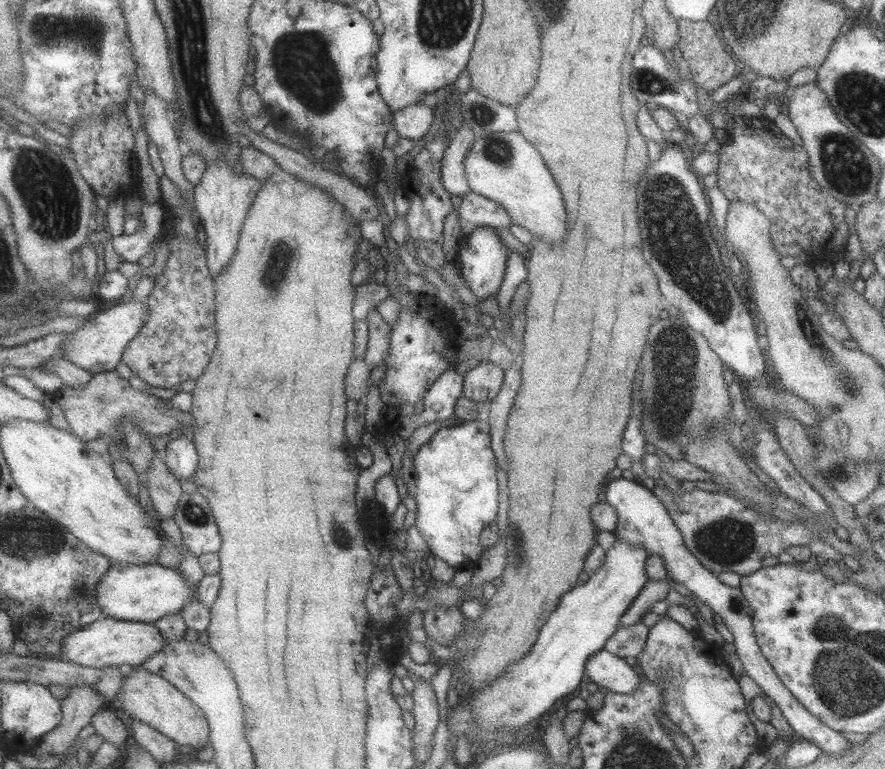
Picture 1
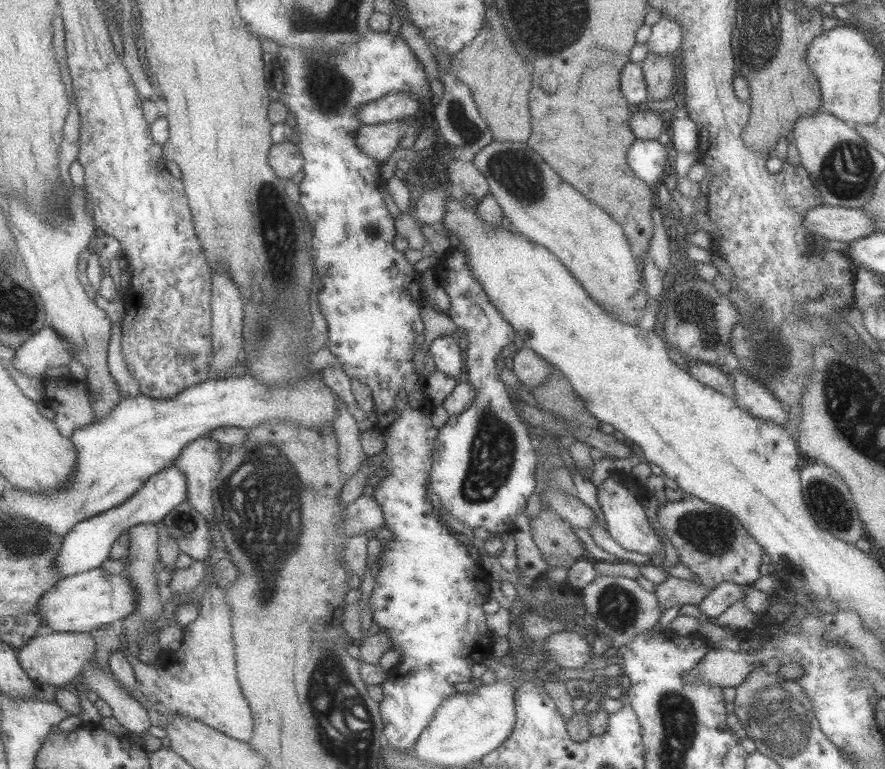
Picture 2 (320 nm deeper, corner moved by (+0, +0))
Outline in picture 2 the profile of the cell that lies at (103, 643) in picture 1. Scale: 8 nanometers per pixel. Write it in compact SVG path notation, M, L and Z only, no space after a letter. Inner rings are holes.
M55 632L49 636L33 638L18 651L19 661L25 672L39 685L48 684L55 688L76 686L85 664L89 664L89 660L95 660L95 638L91 636L92 633Z

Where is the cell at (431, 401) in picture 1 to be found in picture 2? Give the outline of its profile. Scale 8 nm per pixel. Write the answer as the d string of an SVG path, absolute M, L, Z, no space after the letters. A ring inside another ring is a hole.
M451 335L434 338L427 350L434 360L434 368L443 371L447 376L457 379L461 374L461 347Z

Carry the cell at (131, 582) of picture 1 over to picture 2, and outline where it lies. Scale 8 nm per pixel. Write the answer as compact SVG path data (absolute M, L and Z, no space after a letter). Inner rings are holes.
M95 568L81 574L61 579L40 600L43 626L55 632L91 633L101 626L127 618L136 606L136 587L126 573L111 574Z

